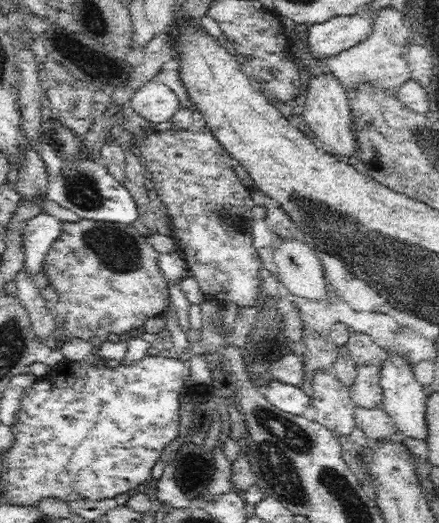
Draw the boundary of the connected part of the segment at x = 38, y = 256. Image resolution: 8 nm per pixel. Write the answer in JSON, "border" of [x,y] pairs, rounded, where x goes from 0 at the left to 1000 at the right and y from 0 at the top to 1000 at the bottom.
{"border":[[[89,407],[64,421],[55,440],[52,482],[57,488],[55,516],[71,532],[96,516],[118,467],[137,453],[141,432],[141,421],[103,407]]]}

